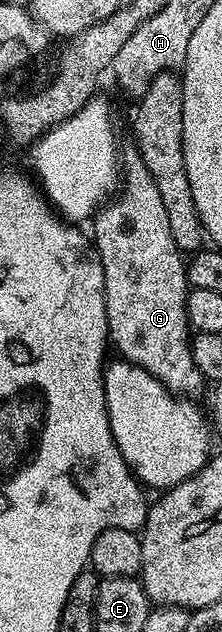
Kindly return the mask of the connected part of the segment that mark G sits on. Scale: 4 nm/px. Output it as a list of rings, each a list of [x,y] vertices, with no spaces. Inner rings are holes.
[[[130,142],[123,143],[120,160],[124,165],[120,191],[92,217],[92,243],[98,249],[98,257],[104,266],[104,302],[106,321],[110,327],[110,344],[118,347],[117,355],[121,359],[148,370],[148,374],[165,384],[169,392],[190,398],[195,395],[193,392],[201,390],[204,377],[190,349],[192,329],[190,319],[186,317],[187,261],[172,238],[172,230],[168,230],[168,213],[164,211],[160,190],[156,190],[156,182],[152,182],[152,174],[148,174],[137,147]]]

